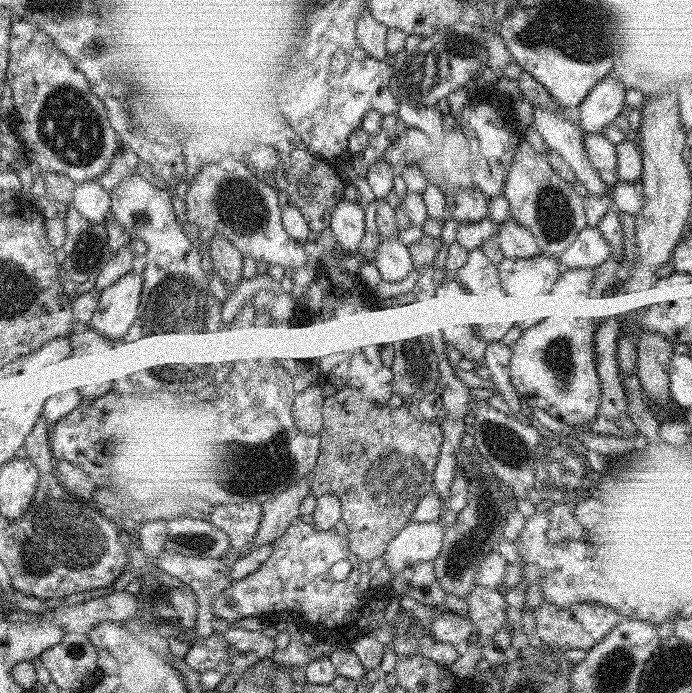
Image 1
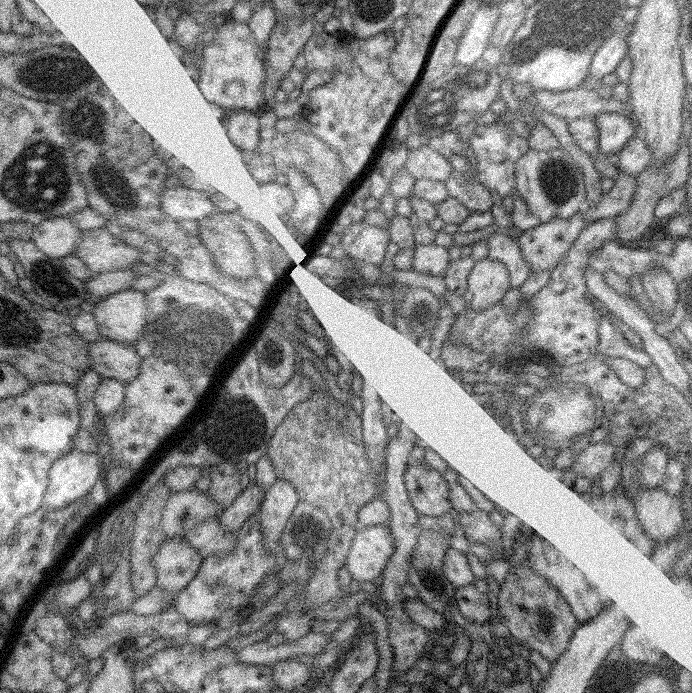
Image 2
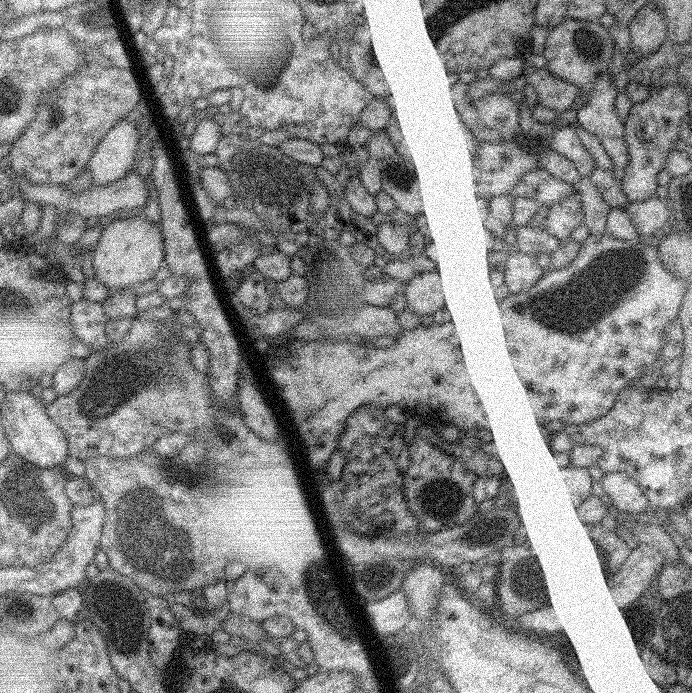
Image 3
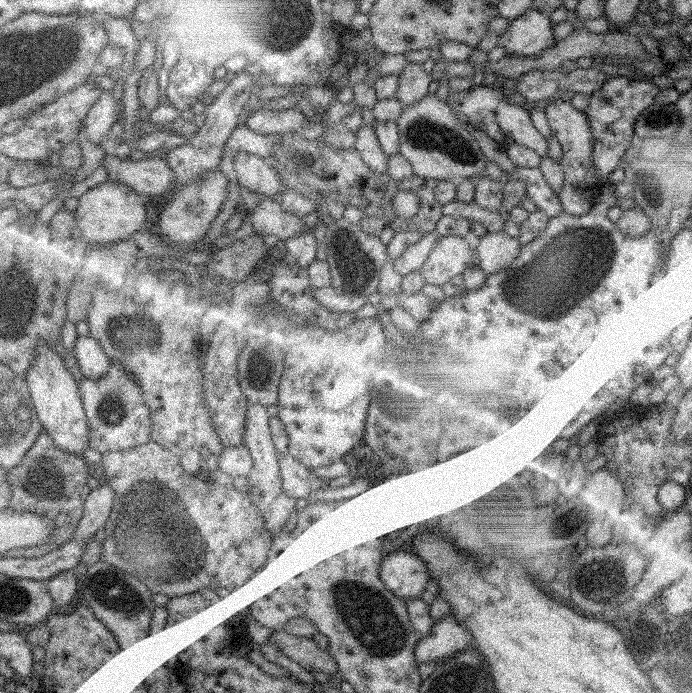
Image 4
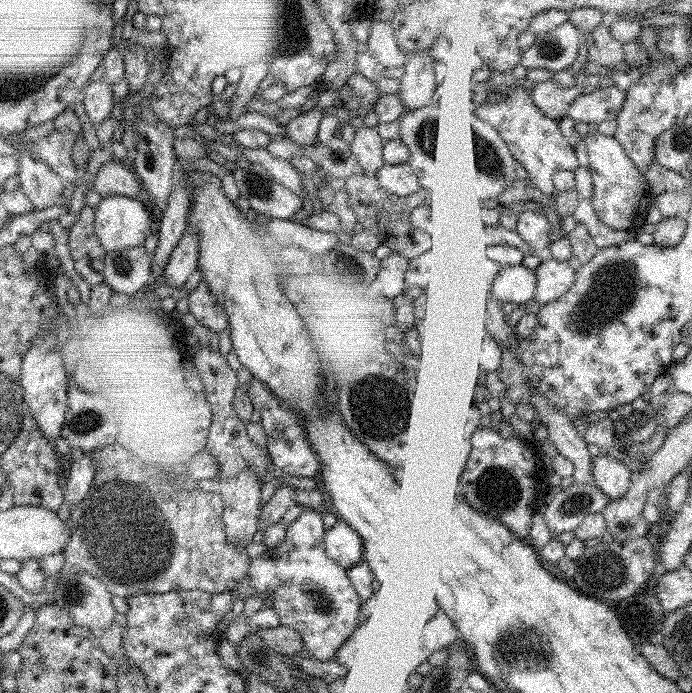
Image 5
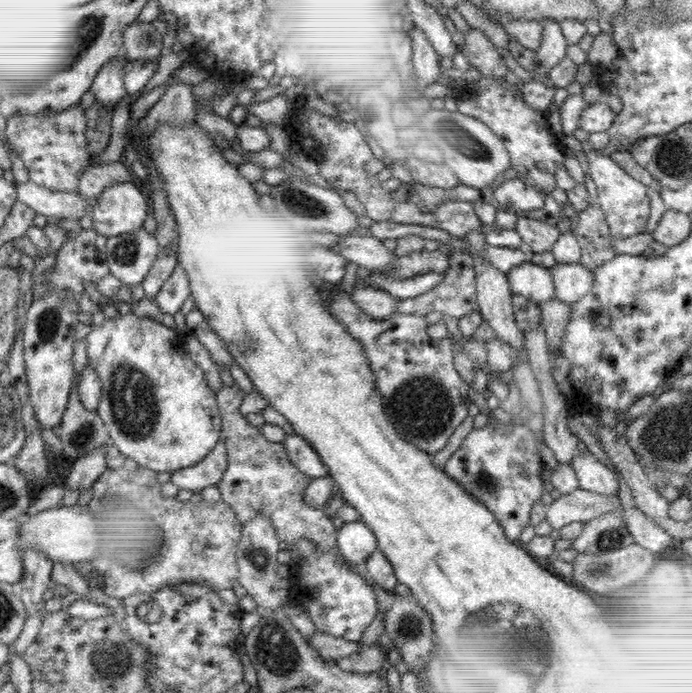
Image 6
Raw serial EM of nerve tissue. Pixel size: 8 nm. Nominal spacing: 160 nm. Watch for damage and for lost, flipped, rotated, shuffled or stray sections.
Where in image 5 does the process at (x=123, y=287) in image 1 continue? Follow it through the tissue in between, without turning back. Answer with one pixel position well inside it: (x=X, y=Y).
(x=118, y=222)

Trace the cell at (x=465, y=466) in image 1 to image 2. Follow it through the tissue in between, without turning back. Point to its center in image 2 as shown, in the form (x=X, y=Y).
(x=428, y=579)

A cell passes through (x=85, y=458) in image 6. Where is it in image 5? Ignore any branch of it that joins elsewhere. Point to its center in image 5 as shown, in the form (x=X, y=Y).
(x=82, y=471)

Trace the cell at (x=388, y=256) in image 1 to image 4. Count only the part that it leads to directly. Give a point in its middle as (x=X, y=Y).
(x=448, y=259)

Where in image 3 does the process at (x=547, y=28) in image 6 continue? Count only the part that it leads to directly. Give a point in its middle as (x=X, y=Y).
(x=578, y=52)

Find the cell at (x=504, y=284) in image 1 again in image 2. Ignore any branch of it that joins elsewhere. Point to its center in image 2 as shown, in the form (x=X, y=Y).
(x=544, y=244)

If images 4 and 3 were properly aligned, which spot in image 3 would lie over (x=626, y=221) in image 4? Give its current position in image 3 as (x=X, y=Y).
(x=666, y=236)

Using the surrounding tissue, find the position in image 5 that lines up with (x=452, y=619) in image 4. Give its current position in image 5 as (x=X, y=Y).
(x=452, y=600)

